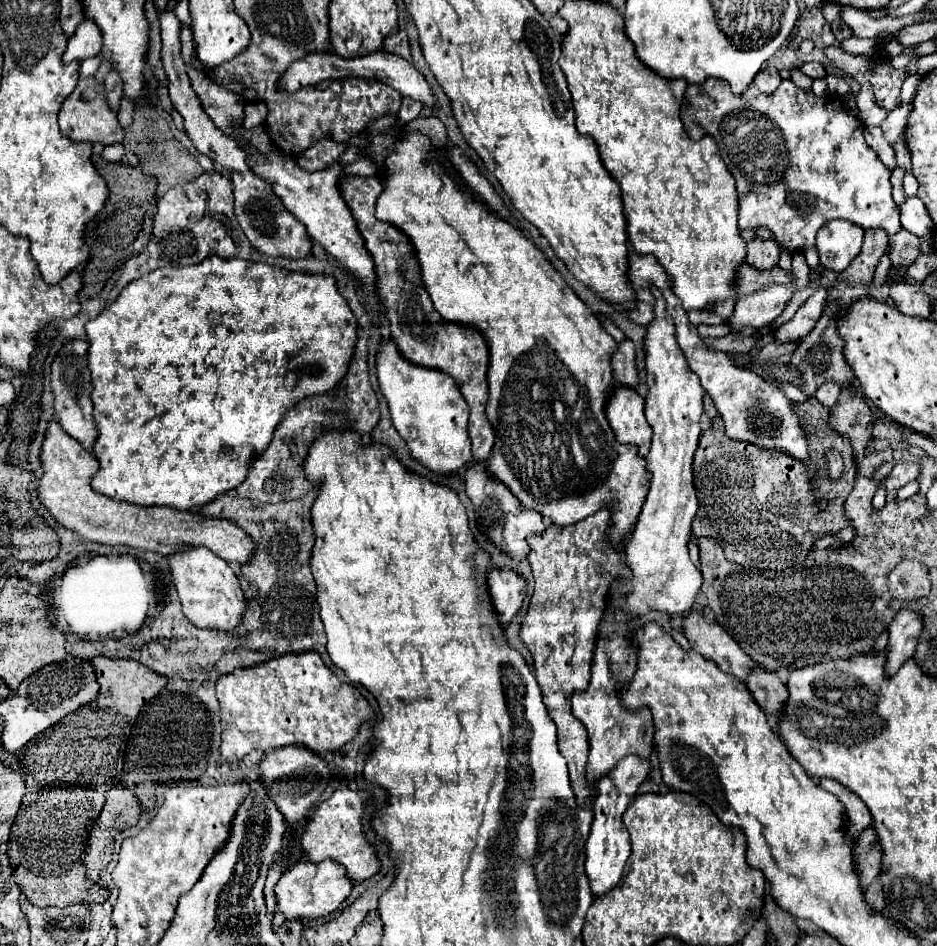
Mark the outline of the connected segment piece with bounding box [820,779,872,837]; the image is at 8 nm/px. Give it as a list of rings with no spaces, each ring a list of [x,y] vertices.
[[[820,779],[820,787],[826,789],[828,793],[836,795],[844,803],[846,815],[848,815],[850,825],[852,825],[852,827],[848,827],[848,833],[850,835],[856,837],[858,833],[862,833],[864,827],[868,827],[872,823],[872,817],[870,817],[868,807],[850,789],[846,789],[844,785],[840,785],[838,781],[832,781],[832,779]]]

